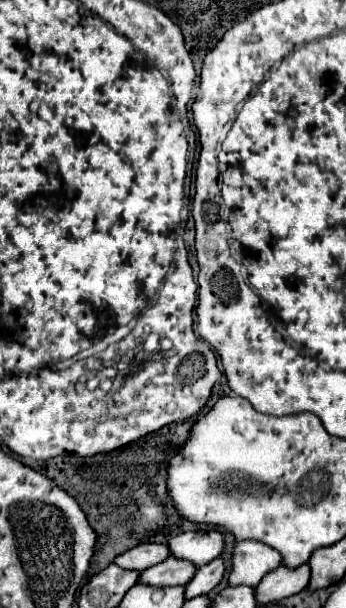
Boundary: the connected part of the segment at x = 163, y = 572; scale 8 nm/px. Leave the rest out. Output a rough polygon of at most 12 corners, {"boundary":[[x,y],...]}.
{"boundary":[[178,558],[146,568],[138,584],[184,586],[196,572]]}

